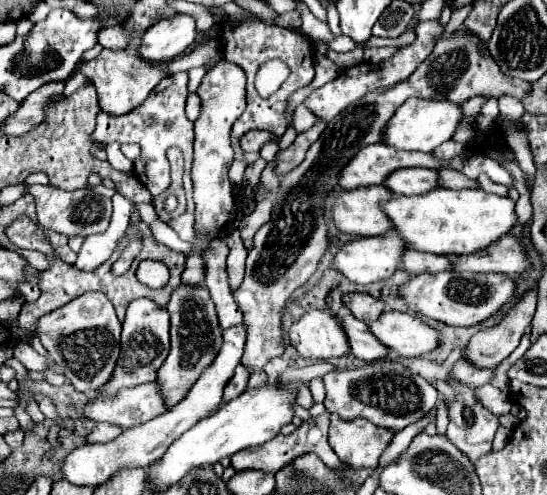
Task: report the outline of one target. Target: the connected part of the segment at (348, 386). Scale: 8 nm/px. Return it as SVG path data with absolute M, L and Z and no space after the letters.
M393 361L383 363L365 363L363 367L349 371L331 371L323 377L327 397L325 407L329 413L337 413L341 419L365 417L371 423L387 429L403 429L419 421L425 413L437 407L439 393L437 389L419 375L411 375L407 367Z

